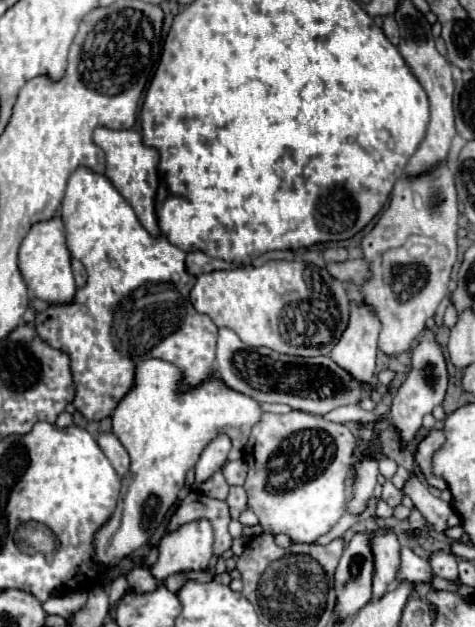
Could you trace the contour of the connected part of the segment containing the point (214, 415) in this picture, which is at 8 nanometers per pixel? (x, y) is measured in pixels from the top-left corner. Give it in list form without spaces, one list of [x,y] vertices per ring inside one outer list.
[[[145,359],[137,363],[135,367],[135,383],[133,389],[119,401],[117,409],[113,411],[113,433],[117,433],[119,441],[127,449],[131,457],[131,473],[123,477],[121,497],[117,503],[117,509],[113,517],[99,529],[95,535],[95,563],[97,565],[117,565],[123,557],[127,557],[133,549],[139,549],[145,545],[151,535],[155,533],[155,527],[163,521],[169,507],[175,503],[179,491],[185,487],[185,475],[189,469],[195,467],[201,451],[219,435],[229,435],[233,449],[231,459],[241,459],[243,447],[251,435],[251,427],[261,419],[263,409],[261,403],[257,403],[253,397],[229,389],[221,379],[215,375],[201,381],[197,387],[183,387],[183,371],[161,359]]]

